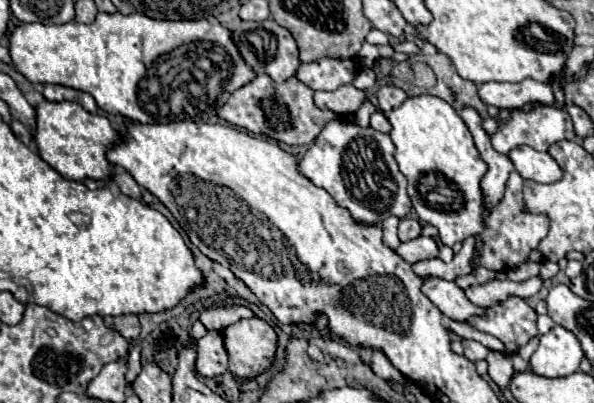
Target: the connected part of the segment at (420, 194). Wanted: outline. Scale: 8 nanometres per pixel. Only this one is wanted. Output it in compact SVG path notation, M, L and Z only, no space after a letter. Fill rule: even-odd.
M416 95L408 97L400 107L392 109L388 115L388 121L392 125L390 137L396 145L396 163L400 171L408 179L408 195L412 201L412 207L420 221L430 223L438 229L438 237L444 245L452 247L458 241L464 241L472 235L482 233L484 229L484 201L480 191L480 179L486 173L486 165L472 141L472 133L464 125L462 117L454 111L452 105L448 105L444 99L434 95Z

